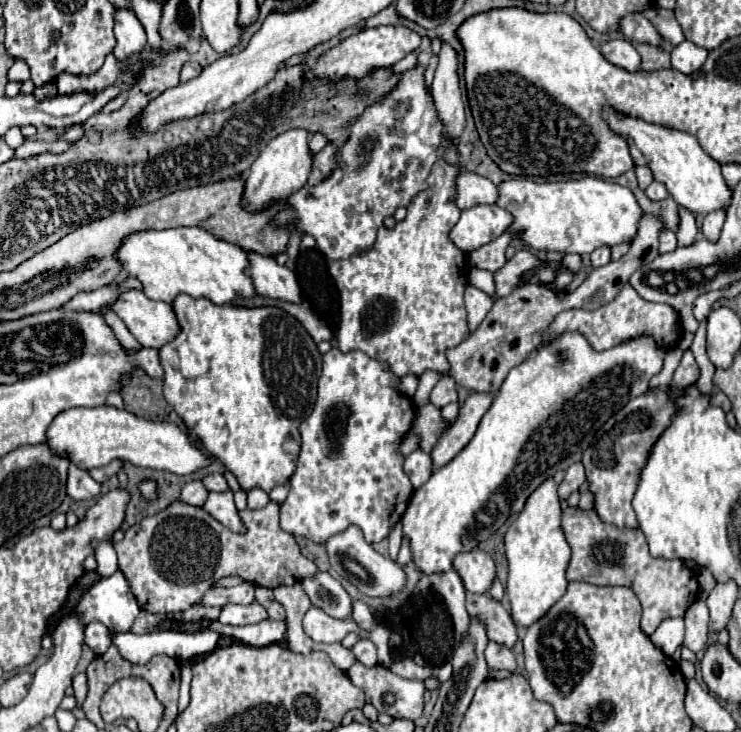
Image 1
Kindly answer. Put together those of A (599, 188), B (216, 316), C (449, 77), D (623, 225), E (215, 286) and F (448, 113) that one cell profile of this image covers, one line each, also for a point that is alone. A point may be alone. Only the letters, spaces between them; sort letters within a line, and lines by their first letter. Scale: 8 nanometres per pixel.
A D
B
C F
E

